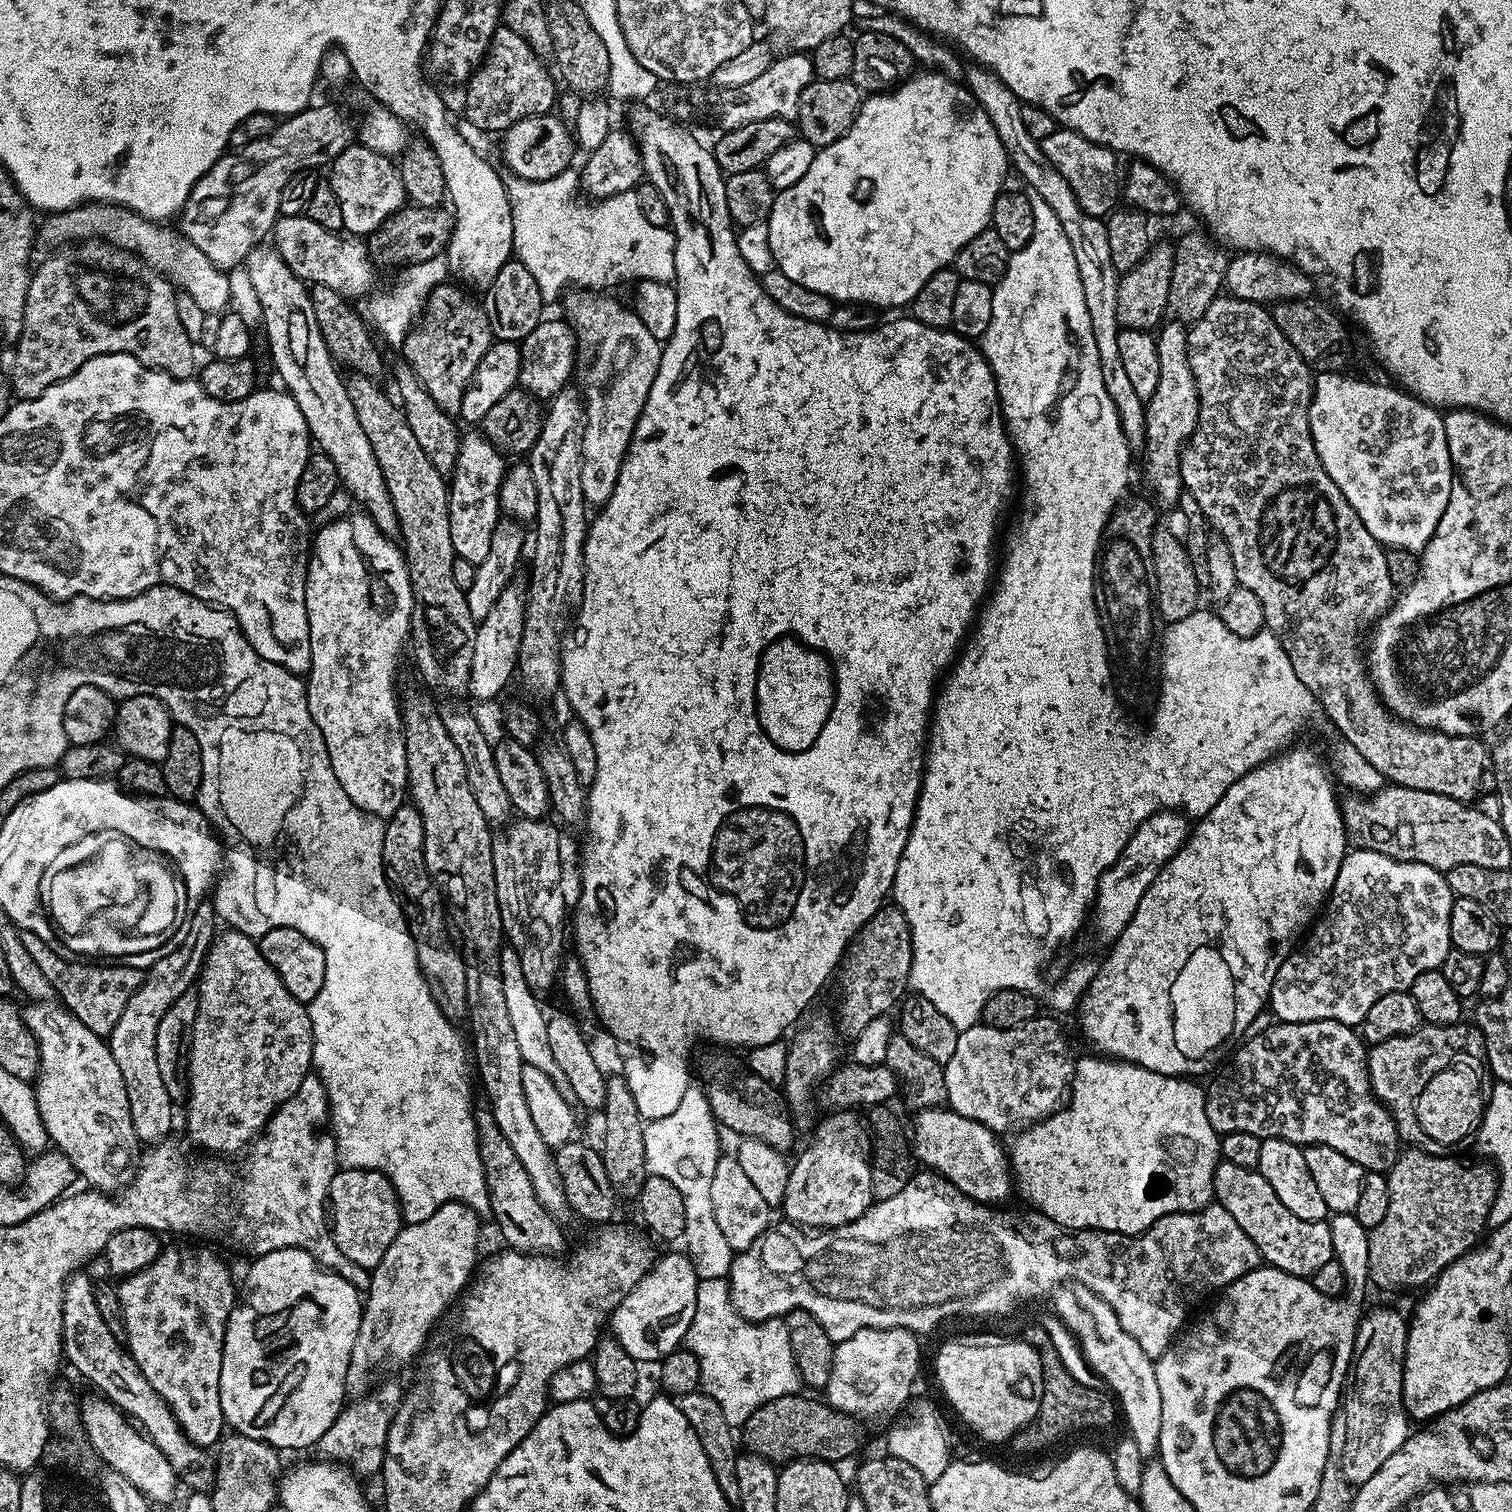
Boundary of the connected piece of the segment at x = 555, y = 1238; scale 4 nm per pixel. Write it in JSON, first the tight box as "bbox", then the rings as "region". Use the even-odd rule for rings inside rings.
{"bbox":[476,1107,564,1254],"region":[[[477,1107],[476,1136],[482,1158],[482,1170],[488,1187],[490,1198],[491,1219],[496,1219],[500,1232],[509,1249],[514,1252],[529,1254],[556,1254],[564,1236],[556,1225],[557,1217],[549,1212],[548,1207],[538,1202],[538,1194],[534,1192],[534,1182],[526,1172],[526,1166],[518,1162],[518,1154],[514,1154],[514,1146],[506,1140],[498,1122],[494,1122],[494,1114],[487,1107]]]}

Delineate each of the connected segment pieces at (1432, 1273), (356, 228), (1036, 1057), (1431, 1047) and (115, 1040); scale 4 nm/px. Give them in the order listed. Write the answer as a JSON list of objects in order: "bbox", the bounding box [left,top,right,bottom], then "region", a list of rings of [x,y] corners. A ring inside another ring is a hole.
[{"bbox":[1368,1150,1497,1289],"region":[[[1404,1150],[1397,1155],[1394,1166],[1386,1174],[1390,1186],[1390,1206],[1386,1210],[1386,1218],[1382,1218],[1382,1222],[1368,1233],[1368,1278],[1380,1288],[1423,1289],[1431,1285],[1459,1256],[1477,1247],[1485,1235],[1484,1228],[1489,1227],[1488,1215],[1496,1197],[1497,1177],[1480,1164],[1467,1164],[1452,1156],[1431,1156],[1428,1152],[1418,1151],[1422,1150]]]},{"bbox":[330,142,406,238],"region":[[[354,142],[330,165],[330,183],[342,210],[343,231],[356,238],[368,238],[406,204],[404,183],[393,157],[383,156]]]},{"bbox":[943,1014,1074,1134],"region":[[[1040,1014],[1036,1019],[1027,1020],[1013,1028],[992,1028],[981,1022],[972,1028],[963,1029],[950,1062],[943,1066],[947,1107],[997,1134],[1003,1134],[1008,1131],[1011,1133],[1021,1126],[1031,1126],[1061,1107],[1072,1083],[1074,1055],[1068,1049],[1068,1040],[1059,1022]]]},{"bbox":[1368,1023,1484,1146],"region":[[[1473,1023],[1422,1024],[1408,1036],[1387,1039],[1368,1051],[1369,1087],[1373,1096],[1384,1105],[1395,1122],[1396,1132],[1403,1143],[1418,1146],[1425,1139],[1417,1123],[1416,1100],[1430,1078],[1455,1061],[1456,1052],[1468,1050],[1476,1054],[1484,1048],[1484,1039]]]},{"bbox":[106,954,198,1146],"region":[[[173,954],[167,956],[165,960],[158,960],[151,968],[147,969],[146,979],[144,985],[130,998],[130,1002],[126,1002],[126,1010],[122,1010],[122,1018],[118,1018],[118,1026],[114,1026],[111,1036],[107,1037],[106,1043],[108,1049],[112,1052],[114,1062],[118,1062],[118,1071],[122,1073],[122,1082],[126,1082],[126,1098],[130,1102],[130,1118],[134,1122],[134,1134],[137,1141],[144,1146],[155,1146],[165,1139],[169,1135],[168,1132],[172,1128],[172,1108],[174,1108],[174,1101],[170,1098],[170,1094],[166,1090],[165,1084],[162,1082],[162,1073],[158,1070],[158,1049],[155,1044],[158,1043],[158,1022],[162,1022],[162,1014],[166,1014],[166,1010],[170,1010],[170,1006],[174,1006],[174,1002],[178,1002],[178,998],[182,998],[182,994],[186,994],[193,987],[193,977],[198,972],[198,960],[192,956],[184,956],[185,954]]]}]

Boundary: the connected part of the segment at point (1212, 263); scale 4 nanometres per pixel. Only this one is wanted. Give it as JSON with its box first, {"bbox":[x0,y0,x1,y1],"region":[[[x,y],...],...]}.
{"bbox":[1168,232,1230,326],"region":[[[1192,232],[1180,241],[1175,241],[1174,270],[1170,274],[1170,294],[1168,295],[1168,312],[1185,326],[1196,323],[1202,314],[1206,314],[1206,306],[1221,295],[1224,282],[1224,271],[1230,259],[1223,247],[1217,246],[1207,234]]]}

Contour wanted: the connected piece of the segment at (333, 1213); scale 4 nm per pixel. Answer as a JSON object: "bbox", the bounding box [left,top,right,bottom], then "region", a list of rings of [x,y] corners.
{"bbox":[328,1167,402,1268],"region":[[[341,1167],[330,1182],[328,1198],[330,1231],[338,1250],[358,1266],[376,1268],[402,1227],[400,1200],[392,1183],[381,1172],[369,1168]]]}

